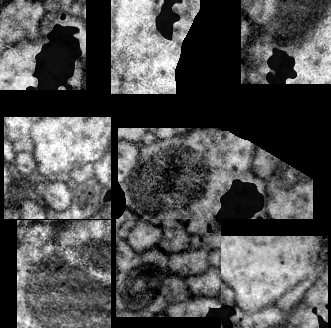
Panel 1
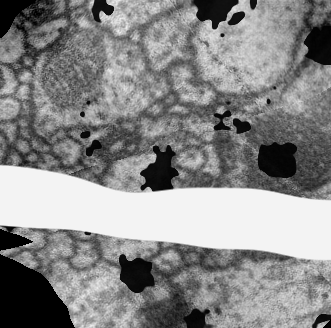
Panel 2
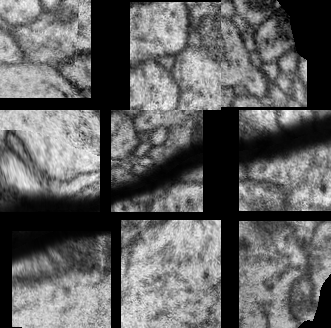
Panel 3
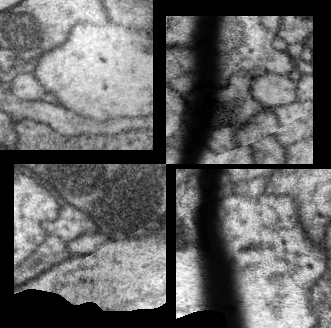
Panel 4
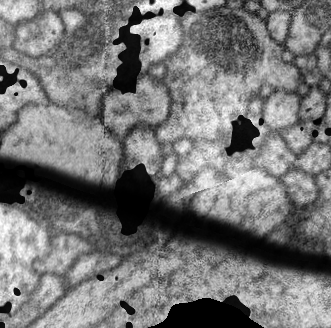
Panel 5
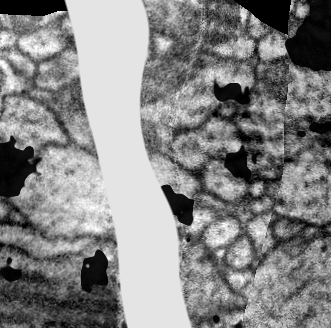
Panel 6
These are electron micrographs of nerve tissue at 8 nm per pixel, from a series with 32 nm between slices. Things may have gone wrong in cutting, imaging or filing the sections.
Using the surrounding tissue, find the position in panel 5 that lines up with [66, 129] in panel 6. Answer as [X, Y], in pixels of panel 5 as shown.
[44, 90]

